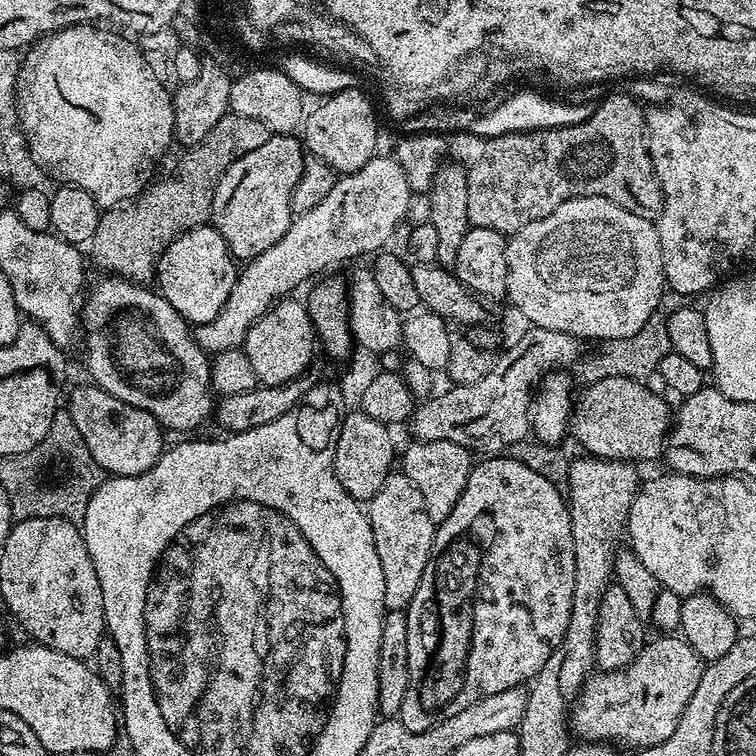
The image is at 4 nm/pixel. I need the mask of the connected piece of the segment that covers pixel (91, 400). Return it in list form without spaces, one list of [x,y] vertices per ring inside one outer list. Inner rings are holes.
[[[85,382],[81,388],[73,390],[72,397],[69,400],[67,397],[66,411],[70,414],[70,418],[74,418],[74,426],[78,426],[78,434],[82,434],[82,442],[86,442],[86,450],[90,450],[90,458],[94,458],[94,462],[98,462],[98,466],[102,466],[102,470],[108,476],[142,474],[150,470],[150,466],[154,466],[154,462],[158,462],[166,450],[166,443],[164,444],[166,432],[156,421],[154,414],[146,414],[146,410],[138,410],[138,406],[130,406],[122,402],[114,398],[114,394],[106,394],[91,382]]]

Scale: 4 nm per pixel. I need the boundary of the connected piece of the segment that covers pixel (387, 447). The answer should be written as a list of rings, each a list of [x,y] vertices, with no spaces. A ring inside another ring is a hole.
[[[362,410],[349,411],[340,427],[336,453],[334,454],[334,470],[338,482],[346,491],[361,502],[367,502],[382,490],[382,482],[386,482],[388,473],[393,471],[392,436],[389,425],[370,418]]]

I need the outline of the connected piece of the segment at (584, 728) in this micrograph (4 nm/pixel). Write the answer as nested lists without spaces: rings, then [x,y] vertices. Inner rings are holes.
[[[660,634],[657,640],[649,639],[630,662],[627,668],[619,668],[613,672],[597,671],[584,681],[579,696],[570,708],[570,728],[584,742],[611,742],[629,744],[632,750],[652,748],[656,744],[666,742],[670,734],[674,734],[674,726],[678,726],[678,718],[682,718],[682,710],[694,695],[699,679],[704,673],[705,661],[679,635]]]

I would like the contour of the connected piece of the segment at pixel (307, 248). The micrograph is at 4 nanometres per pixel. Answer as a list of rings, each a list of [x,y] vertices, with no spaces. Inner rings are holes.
[[[377,154],[362,166],[362,170],[341,175],[330,194],[326,194],[314,210],[296,216],[286,234],[282,234],[270,250],[258,254],[239,269],[234,290],[230,290],[230,298],[226,298],[226,306],[222,306],[218,318],[195,329],[200,349],[215,354],[241,347],[250,326],[254,326],[254,322],[258,322],[276,301],[295,293],[292,291],[303,280],[319,277],[328,270],[323,268],[331,264],[379,253],[387,245],[384,243],[395,234],[396,227],[407,218],[412,199],[414,193],[407,174],[391,155]]]

